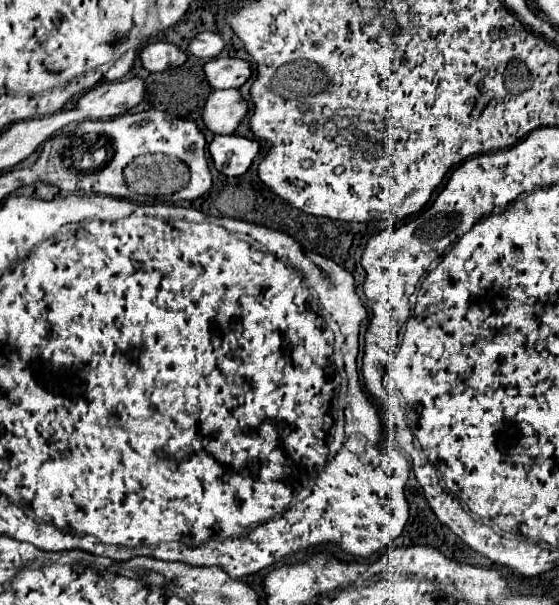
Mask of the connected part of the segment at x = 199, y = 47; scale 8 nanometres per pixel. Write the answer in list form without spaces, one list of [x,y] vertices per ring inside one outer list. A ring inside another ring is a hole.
[[[205,31],[205,33],[195,35],[195,37],[189,41],[187,51],[189,51],[191,55],[199,57],[199,59],[213,59],[213,57],[217,57],[217,55],[223,51],[223,47],[225,47],[225,43],[223,43],[223,39],[219,37],[219,33],[209,33],[209,31]]]

